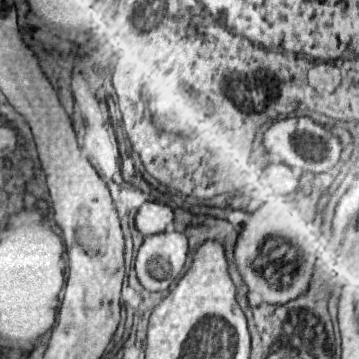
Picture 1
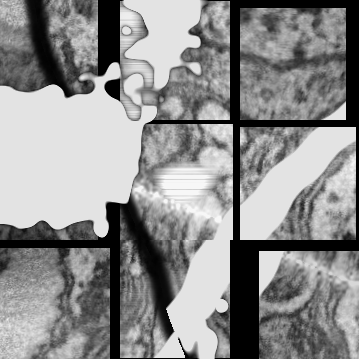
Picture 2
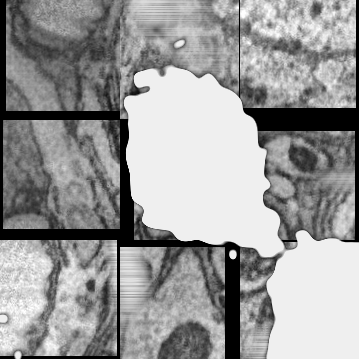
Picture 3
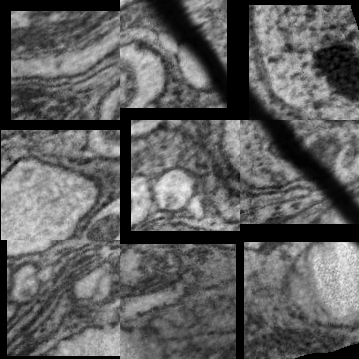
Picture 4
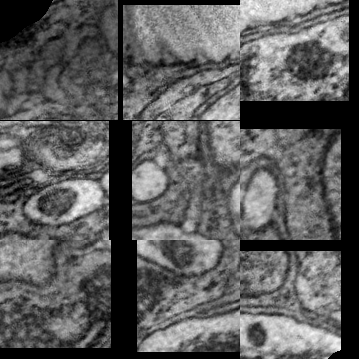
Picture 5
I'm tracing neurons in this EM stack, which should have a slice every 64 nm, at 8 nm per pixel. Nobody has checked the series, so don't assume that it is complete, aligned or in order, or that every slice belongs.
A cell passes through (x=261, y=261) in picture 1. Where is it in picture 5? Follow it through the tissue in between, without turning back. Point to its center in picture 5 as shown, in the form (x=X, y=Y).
(x=176, y=247)

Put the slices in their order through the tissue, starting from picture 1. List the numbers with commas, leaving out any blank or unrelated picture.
1, 3, 2, 4, 5

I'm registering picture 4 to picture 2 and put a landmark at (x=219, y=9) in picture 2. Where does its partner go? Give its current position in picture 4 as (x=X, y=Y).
(x=294, y=67)

